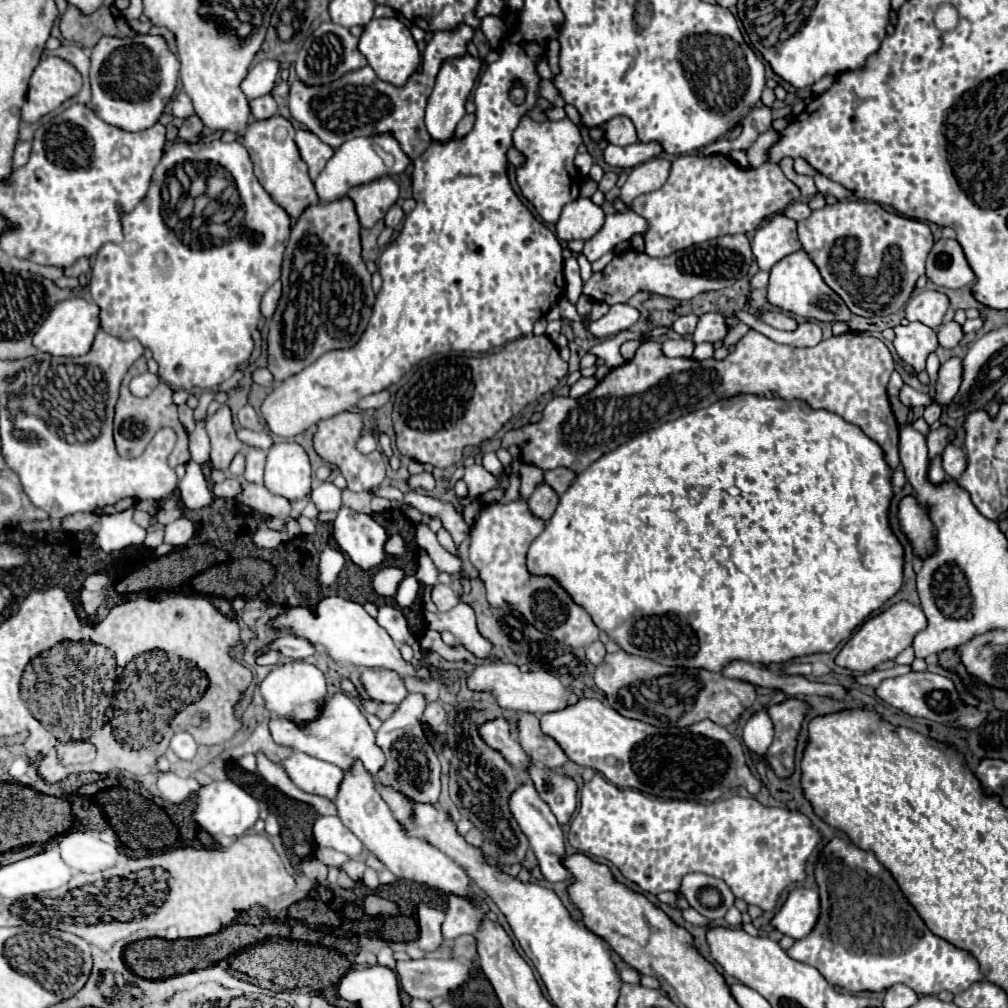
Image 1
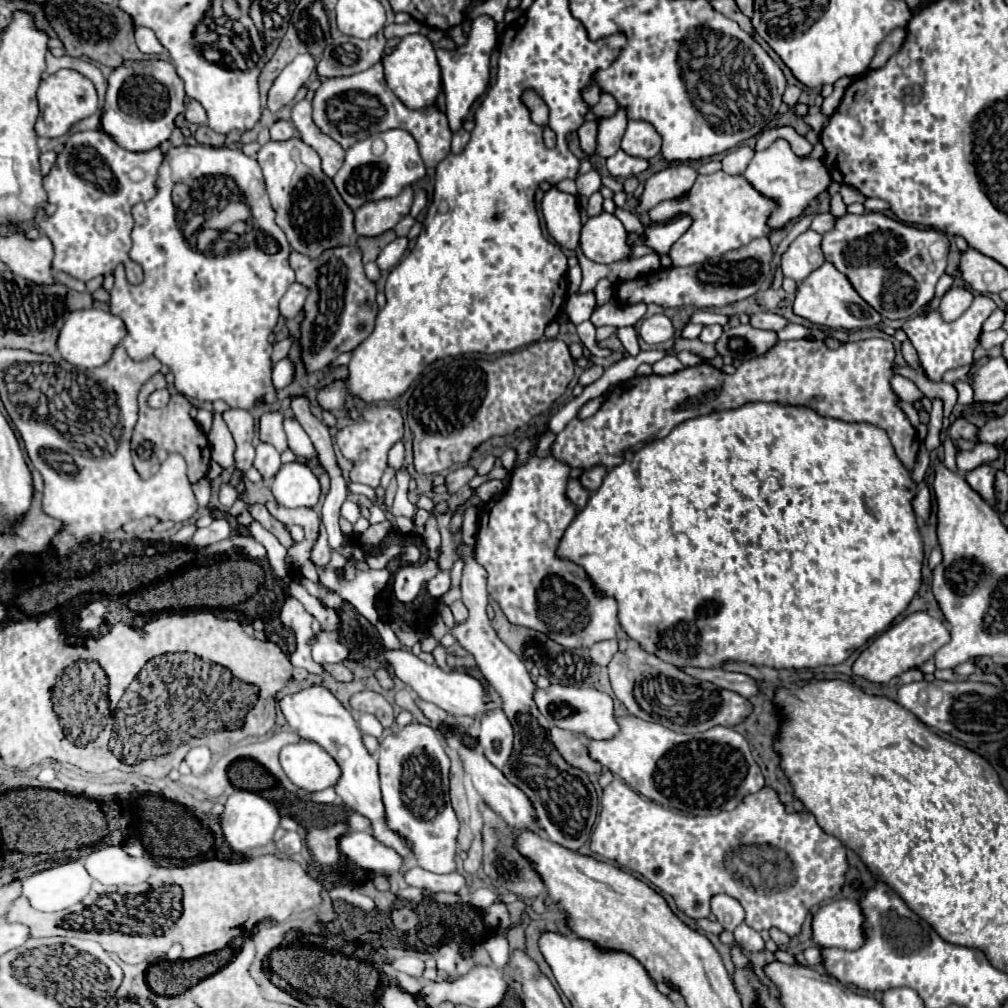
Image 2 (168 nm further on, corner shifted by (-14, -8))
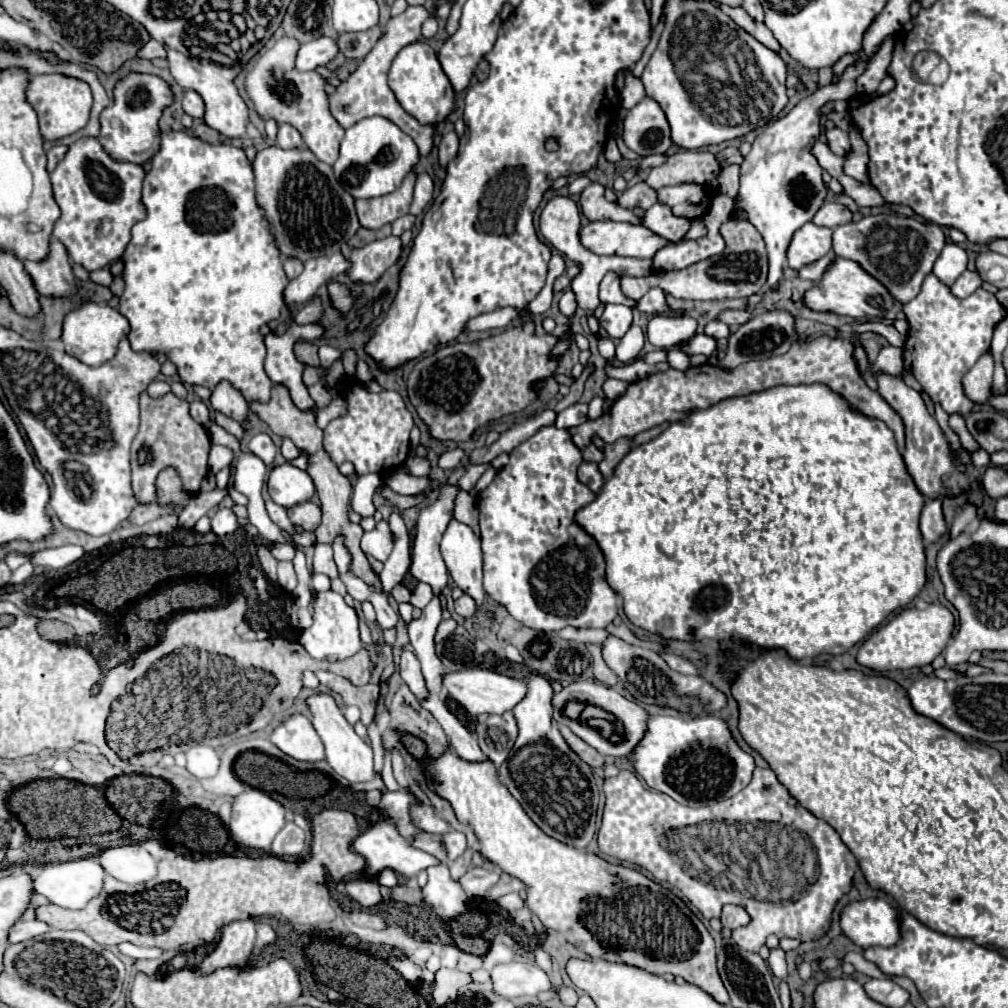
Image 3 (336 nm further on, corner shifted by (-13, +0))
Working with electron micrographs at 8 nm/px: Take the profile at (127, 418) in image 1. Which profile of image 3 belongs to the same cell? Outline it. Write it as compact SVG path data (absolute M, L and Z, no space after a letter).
M142 392L142 396L140 396L140 430L138 430L138 436L132 442L132 490L134 490L134 496L136 496L138 504L154 504L154 502L158 502L158 496L156 496L156 478L166 468L174 468L178 472L178 476L182 478L182 490L186 494L190 494L190 496L198 494L200 484L202 484L204 476L208 474L210 438L208 438L204 426L196 424L190 418L188 408L190 408L188 402L180 400L172 392L168 392L166 396L158 398L158 400L154 400L146 392Z

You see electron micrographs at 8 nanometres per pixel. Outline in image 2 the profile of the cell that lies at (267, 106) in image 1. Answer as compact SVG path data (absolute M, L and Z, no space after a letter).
M277 120L269 130L271 130L273 140L287 140L287 138L295 136L295 128L291 126L289 120Z

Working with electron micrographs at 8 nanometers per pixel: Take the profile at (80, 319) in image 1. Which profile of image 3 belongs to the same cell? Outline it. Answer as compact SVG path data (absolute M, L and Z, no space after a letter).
M86 302L78 310L72 310L66 320L64 320L64 330L62 330L62 344L64 352L78 358L80 362L88 366L102 366L104 362L112 360L118 342L130 332L128 320L108 304L96 304L96 302Z

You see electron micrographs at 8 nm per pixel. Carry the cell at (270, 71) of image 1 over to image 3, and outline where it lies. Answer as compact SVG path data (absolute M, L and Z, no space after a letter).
M320 36L308 44L300 46L298 58L296 58L296 68L298 70L316 70L318 66L326 66L338 56L338 44L330 36Z

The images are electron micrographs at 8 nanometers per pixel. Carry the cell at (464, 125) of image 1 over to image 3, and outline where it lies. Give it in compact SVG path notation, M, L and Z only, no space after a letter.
M448 132L442 136L438 146L438 162L442 168L448 166L448 162L458 154L458 136L456 132Z

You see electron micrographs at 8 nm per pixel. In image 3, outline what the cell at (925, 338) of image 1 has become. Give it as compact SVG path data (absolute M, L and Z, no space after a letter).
M928 274L920 294L904 304L904 314L910 324L904 344L904 366L912 370L922 390L948 414L968 418L974 402L964 394L962 376L990 350L994 326L1006 318L1006 308L984 288L978 288L968 298L954 298L950 286L942 284L934 274Z

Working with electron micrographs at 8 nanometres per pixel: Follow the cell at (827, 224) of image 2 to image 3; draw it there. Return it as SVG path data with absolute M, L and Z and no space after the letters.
M826 202L820 210L818 210L818 214L814 216L814 224L816 226L828 226L828 228L836 228L836 226L842 226L842 224L846 224L846 222L850 222L852 220L852 212L846 208L846 206L842 206L842 204L838 204L838 202Z

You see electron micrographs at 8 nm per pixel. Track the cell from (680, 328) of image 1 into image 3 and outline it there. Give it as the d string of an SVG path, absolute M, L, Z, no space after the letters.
M720 320L708 322L704 332L706 332L706 336L714 336L714 338L728 338L730 336L730 328L724 322L720 322Z

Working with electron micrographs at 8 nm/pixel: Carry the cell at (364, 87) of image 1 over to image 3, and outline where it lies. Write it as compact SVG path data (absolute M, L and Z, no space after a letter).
M418 5L408 6L400 16L390 18L386 34L376 42L376 46L364 58L364 62L356 68L356 72L352 72L350 78L336 88L336 94L330 96L330 108L332 108L332 114L340 122L342 128L350 128L358 120L368 118L368 116L382 116L382 118L388 118L390 122L394 122L402 132L412 136L412 140L416 142L422 156L426 156L430 152L434 126L420 126L410 114L406 114L402 110L402 106L398 104L398 100L394 98L394 92L386 84L386 74L388 74L390 64L394 62L398 50L402 50L402 46L408 46L408 44L421 39L421 26L428 16L429 13L424 6Z

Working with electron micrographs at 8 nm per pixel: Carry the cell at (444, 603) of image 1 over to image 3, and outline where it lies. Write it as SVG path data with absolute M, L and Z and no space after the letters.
M464 594L462 598L458 598L458 600L454 602L454 610L456 610L462 618L472 618L472 616L476 614L478 606L476 606L474 598L470 598L468 594Z

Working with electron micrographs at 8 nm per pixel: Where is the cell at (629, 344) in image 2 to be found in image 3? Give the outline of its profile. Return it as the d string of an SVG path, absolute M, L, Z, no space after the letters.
M606 304L600 326L610 338L622 338L632 324L632 310L624 304Z

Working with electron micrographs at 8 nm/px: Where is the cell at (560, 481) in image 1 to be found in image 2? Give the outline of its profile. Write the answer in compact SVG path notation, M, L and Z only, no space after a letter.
M595 466L595 468L587 470L587 472L583 472L581 478L579 478L579 482L583 484L583 488L589 490L591 494L601 486L601 480L603 480L603 476L601 476L601 468L603 468L603 466Z

